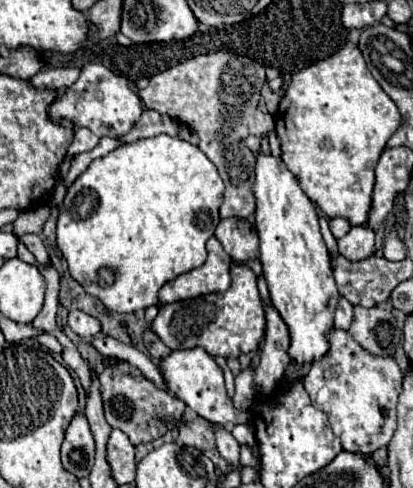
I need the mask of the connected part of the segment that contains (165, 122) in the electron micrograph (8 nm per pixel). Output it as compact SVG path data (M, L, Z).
M145 109L141 119L121 137L117 137L121 143L133 143L137 139L143 139L143 137L157 137L161 133L167 133L167 135L177 135L177 123L167 117L167 115L161 115L157 111L149 111Z

